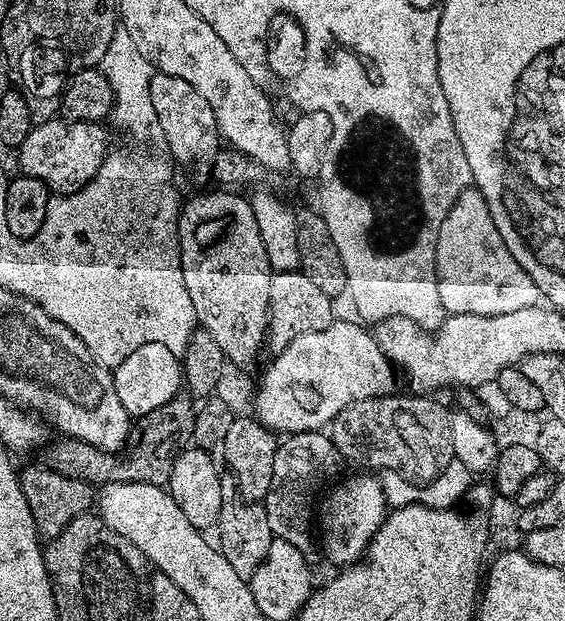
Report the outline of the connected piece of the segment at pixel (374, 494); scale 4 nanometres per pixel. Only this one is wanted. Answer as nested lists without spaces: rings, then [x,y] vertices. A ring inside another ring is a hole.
[[[362,472],[359,478],[350,478],[343,486],[335,485],[326,503],[322,506],[322,526],[320,522],[320,550],[326,553],[330,562],[335,562],[335,567],[345,568],[363,561],[366,549],[370,547],[371,540],[376,536],[380,524],[386,519],[388,507],[386,497],[382,491],[381,481],[373,473]]]

